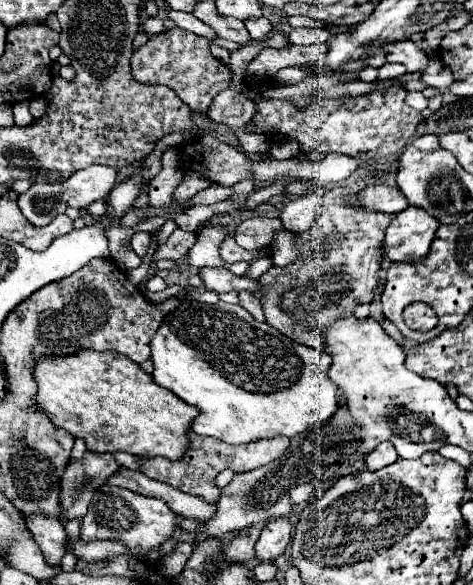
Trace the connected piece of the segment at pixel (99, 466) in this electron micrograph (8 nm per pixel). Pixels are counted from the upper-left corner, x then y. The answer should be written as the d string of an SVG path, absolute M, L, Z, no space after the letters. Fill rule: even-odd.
M86 452L80 460L70 460L60 480L62 518L74 520L86 516L94 492L120 470L114 454Z

